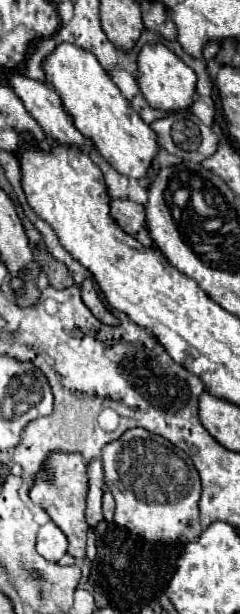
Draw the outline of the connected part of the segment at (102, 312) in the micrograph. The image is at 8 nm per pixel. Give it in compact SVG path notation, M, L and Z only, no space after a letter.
M85 279L83 285L81 285L81 295L83 295L83 303L91 309L91 313L101 321L101 323L107 323L107 325L119 325L119 319L111 315L111 311L103 305L103 301L99 299L95 287L93 287L93 281L91 279Z

